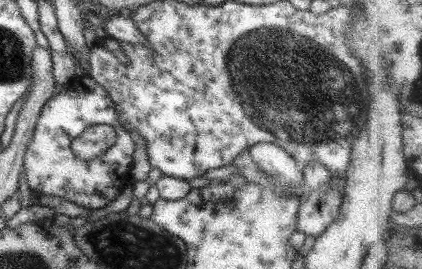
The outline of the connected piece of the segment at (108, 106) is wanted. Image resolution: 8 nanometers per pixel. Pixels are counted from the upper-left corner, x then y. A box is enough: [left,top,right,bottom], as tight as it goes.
[23,78,134,208]

